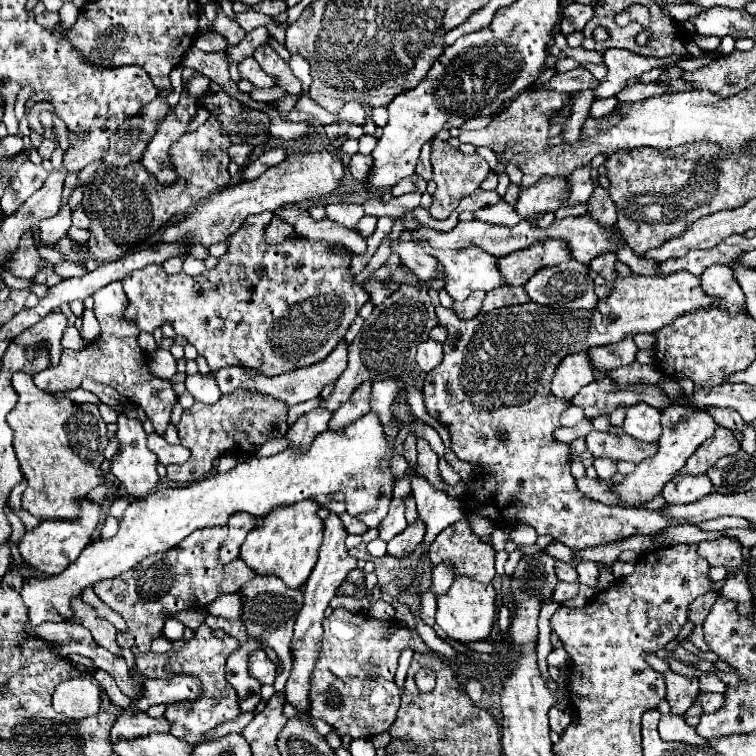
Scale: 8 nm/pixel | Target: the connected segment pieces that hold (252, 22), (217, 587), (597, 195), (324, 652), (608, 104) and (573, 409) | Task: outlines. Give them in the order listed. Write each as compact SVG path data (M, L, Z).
M254 9L250 11L244 11L244 13L234 13L236 17L236 23L242 27L242 29L254 29L254 27L276 25L273 18L262 13L256 13Z
M206 527L192 533L180 547L168 551L168 555L154 555L144 559L136 571L128 571L116 579L108 579L108 583L100 583L94 587L94 593L118 615L124 617L128 631L118 633L118 643L124 649L138 647L142 653L150 651L150 643L162 637L164 621L170 613L178 613L184 609L204 609L216 597L226 595L228 591L236 591L236 587L244 587L252 575L256 575L244 561L236 559L230 565L222 565L218 561L220 543L226 539L228 527Z
M596 187L590 201L588 201L588 215L594 217L598 223L612 227L616 223L616 205L610 197L610 193L604 187Z
M342 607L334 609L334 613L324 619L322 627L320 655L308 691L310 715L314 719L324 719L338 731L338 735L374 737L388 731L396 721L402 695L394 683L400 653L406 647L416 653L430 653L432 649L426 647L416 631L410 631L396 619L378 621L370 615L352 613Z
M616 97L598 98L593 101L589 117L600 118L610 114L618 105Z
M570 405L564 413L562 413L562 417L560 417L560 423L564 425L564 427L574 427L578 421L582 421L584 419L584 411L582 411L582 407L576 407L576 405Z

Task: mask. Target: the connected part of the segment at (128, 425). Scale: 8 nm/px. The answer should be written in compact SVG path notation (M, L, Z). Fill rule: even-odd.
M118 413L116 439L124 445L114 457L112 473L122 483L130 497L146 497L160 481L156 473L156 455L146 445L146 433L142 423Z

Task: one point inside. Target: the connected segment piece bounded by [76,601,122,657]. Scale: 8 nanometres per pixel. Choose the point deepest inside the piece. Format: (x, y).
(104, 634)

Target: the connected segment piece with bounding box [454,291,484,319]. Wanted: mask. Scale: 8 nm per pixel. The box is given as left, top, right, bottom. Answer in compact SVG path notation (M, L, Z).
M478 291L476 295L470 295L466 301L458 301L458 309L454 309L454 311L460 319L472 319L478 315L482 301L484 301L484 293Z

